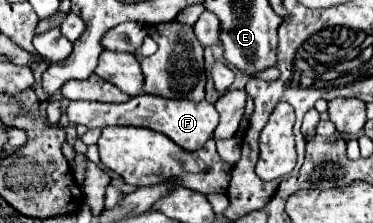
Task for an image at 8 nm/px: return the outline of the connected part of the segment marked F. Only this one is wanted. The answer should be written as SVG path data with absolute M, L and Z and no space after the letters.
M137 95L125 103L97 103L97 101L71 101L65 109L65 115L71 125L87 125L87 127L107 127L107 125L139 125L155 129L175 141L179 147L197 151L211 139L217 123L219 113L217 109L207 103L193 103L187 99L165 99L157 95Z

